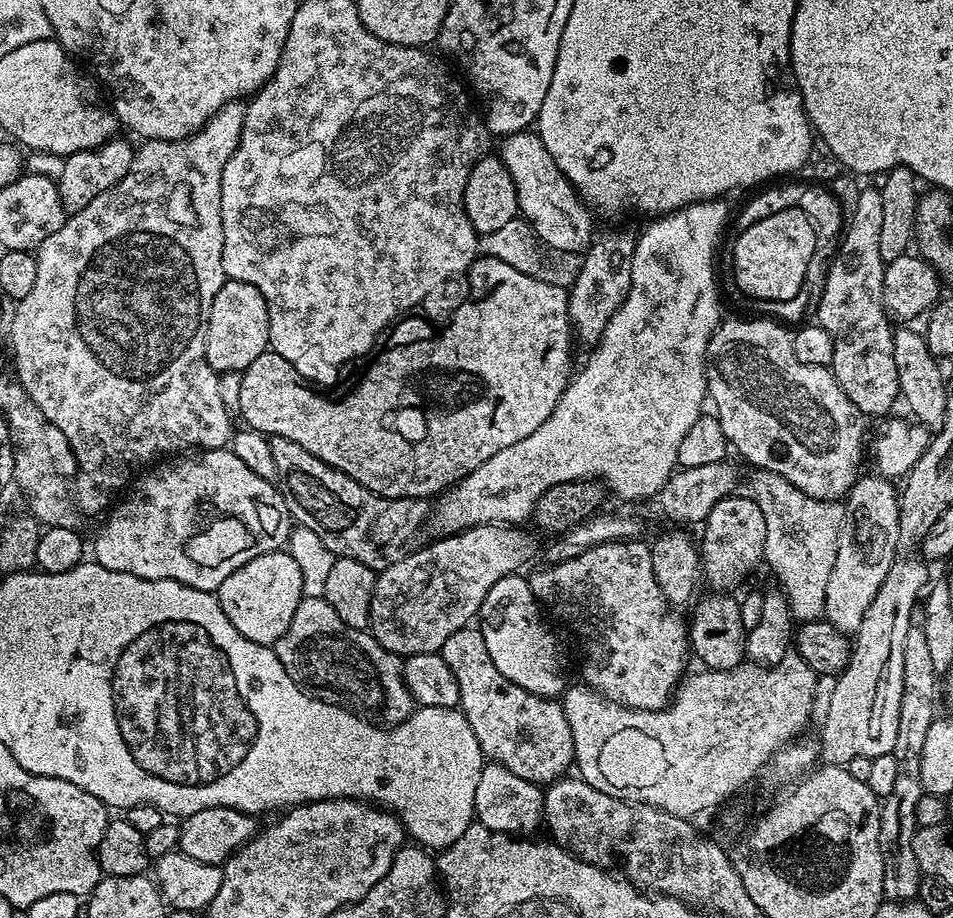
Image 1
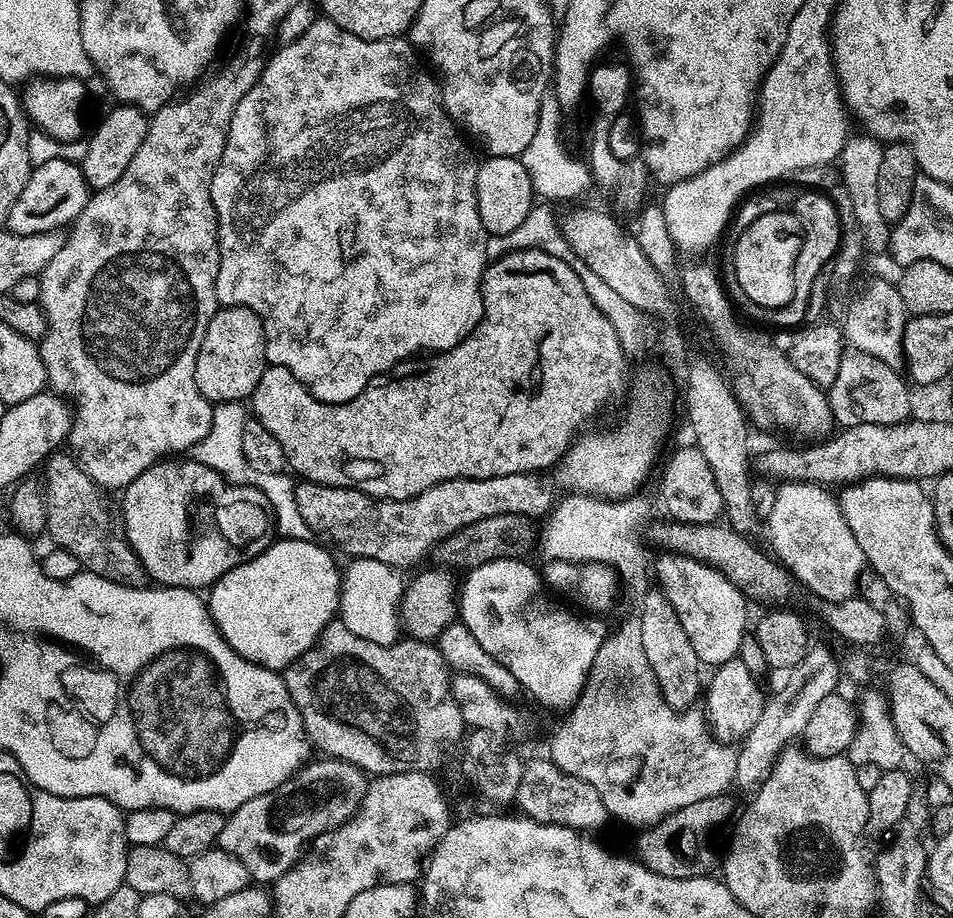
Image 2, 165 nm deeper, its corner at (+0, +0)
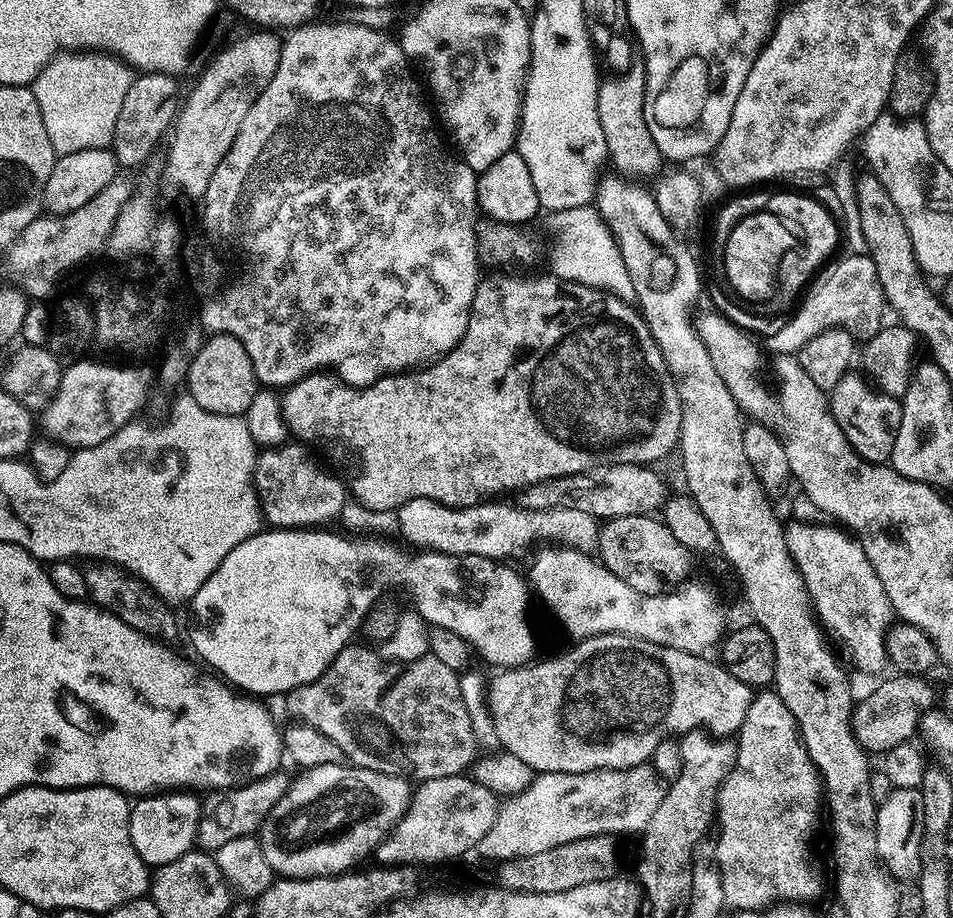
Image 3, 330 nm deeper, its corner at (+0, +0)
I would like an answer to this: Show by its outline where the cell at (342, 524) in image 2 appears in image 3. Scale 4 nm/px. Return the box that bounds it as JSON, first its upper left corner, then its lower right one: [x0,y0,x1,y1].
[518,464,666,522]

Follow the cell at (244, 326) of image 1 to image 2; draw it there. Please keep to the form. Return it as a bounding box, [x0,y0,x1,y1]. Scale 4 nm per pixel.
[194,306,265,405]

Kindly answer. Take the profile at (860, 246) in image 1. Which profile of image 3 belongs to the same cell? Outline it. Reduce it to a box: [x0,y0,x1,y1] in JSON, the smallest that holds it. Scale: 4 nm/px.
[830,374,902,464]

